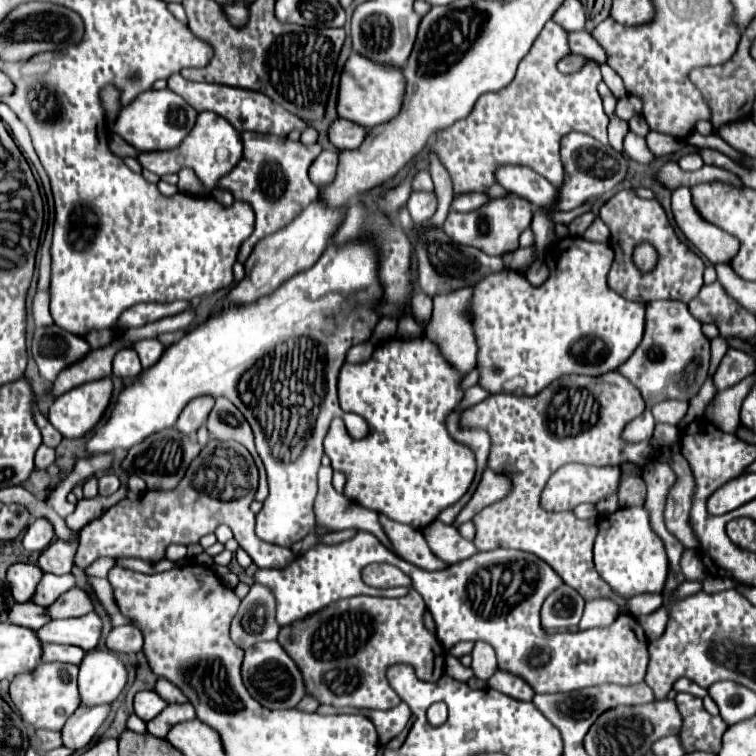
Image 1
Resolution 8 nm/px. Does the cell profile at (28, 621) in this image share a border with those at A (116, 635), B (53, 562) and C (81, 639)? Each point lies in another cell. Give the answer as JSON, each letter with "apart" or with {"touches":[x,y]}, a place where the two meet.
{"A":"apart","B":"apart","C":{"touches":[43,625]}}

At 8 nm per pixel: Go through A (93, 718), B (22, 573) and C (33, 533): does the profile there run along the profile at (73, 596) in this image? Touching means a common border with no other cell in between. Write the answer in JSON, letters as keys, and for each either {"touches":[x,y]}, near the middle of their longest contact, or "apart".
{"A":"apart","B":"apart","C":"apart"}

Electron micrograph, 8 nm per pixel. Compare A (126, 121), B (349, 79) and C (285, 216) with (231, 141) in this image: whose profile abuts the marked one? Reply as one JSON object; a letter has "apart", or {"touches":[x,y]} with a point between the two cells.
{"A":{"touches":[178,144]},"B":"apart","C":{"touches":[236,162]}}

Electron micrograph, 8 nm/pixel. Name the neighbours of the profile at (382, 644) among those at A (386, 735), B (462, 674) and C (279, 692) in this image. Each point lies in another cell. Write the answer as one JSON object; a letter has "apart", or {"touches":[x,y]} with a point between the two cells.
{"A":{"touches":[383,709]},"B":{"touches":[444,662]},"C":{"touches":[293,664]}}

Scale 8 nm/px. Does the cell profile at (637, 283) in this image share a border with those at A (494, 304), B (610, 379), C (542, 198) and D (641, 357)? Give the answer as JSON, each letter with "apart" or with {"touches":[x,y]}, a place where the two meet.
{"A":{"touches":[613,289]},"B":"apart","C":"apart","D":{"touches":[668,300]}}

